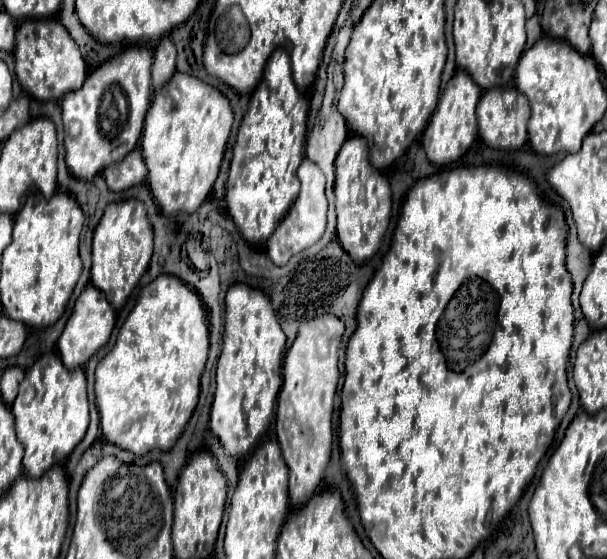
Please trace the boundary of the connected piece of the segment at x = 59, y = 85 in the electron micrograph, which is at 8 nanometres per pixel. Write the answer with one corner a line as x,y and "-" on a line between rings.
54,18
24,20
16,32
16,76
20,86
38,102
60,100
66,92
80,88
86,80
86,64
68,30

